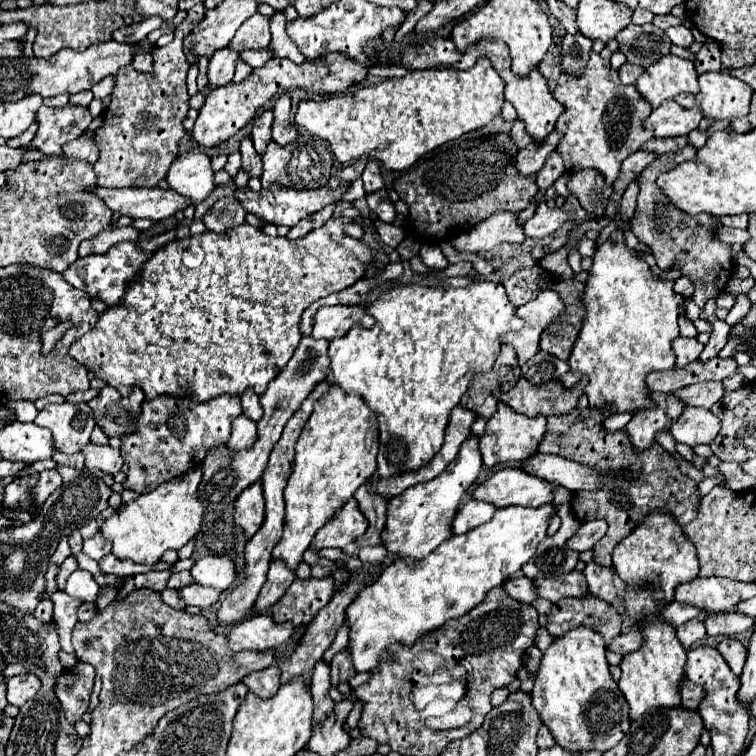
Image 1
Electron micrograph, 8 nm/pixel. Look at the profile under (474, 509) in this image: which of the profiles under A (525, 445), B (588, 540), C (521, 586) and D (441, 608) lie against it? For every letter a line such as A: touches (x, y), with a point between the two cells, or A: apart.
A: apart
B: apart
C: apart
D: touches (476, 526)

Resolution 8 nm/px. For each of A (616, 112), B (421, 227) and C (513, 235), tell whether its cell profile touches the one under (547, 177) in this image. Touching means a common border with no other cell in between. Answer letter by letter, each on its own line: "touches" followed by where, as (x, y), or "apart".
A: touches (562, 160)
B: touches (536, 185)
C: apart

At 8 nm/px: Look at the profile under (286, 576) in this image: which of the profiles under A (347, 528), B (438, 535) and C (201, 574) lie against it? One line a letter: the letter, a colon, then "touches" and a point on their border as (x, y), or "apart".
A: apart
B: apart
C: apart

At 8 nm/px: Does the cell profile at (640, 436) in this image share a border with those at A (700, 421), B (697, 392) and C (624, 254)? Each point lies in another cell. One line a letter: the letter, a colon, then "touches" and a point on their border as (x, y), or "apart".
A: touches (676, 418)
B: touches (679, 398)
C: touches (649, 407)

